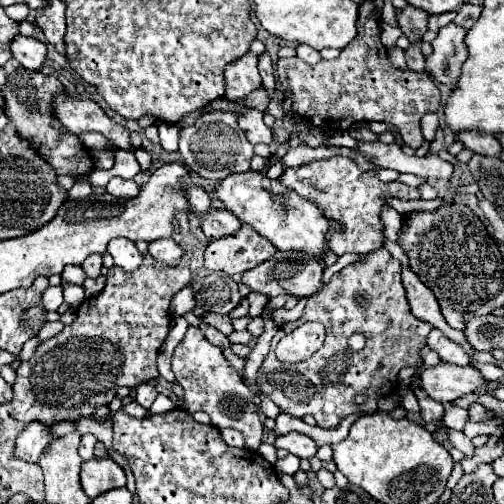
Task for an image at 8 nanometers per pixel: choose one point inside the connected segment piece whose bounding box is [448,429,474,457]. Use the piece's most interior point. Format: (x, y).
(457, 438)

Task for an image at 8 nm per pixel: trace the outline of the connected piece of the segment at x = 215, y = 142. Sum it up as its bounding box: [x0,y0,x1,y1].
[180,109,254,179]

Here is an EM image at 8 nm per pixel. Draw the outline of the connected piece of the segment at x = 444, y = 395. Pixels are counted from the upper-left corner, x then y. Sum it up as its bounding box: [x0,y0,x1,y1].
[422,363,488,403]

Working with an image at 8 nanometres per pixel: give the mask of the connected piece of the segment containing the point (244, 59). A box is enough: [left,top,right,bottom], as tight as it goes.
[224,51,262,101]

